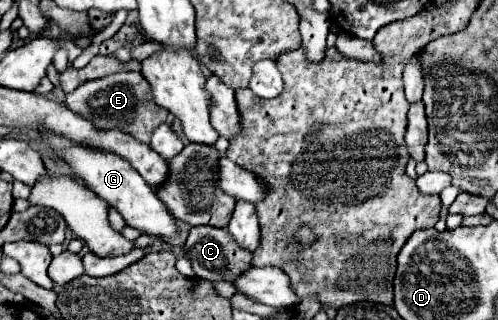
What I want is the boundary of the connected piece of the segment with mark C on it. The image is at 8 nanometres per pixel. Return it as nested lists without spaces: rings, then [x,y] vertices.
[[[210,226],[192,228],[190,236],[184,244],[184,256],[190,260],[194,274],[198,278],[204,278],[210,282],[216,282],[216,280],[234,282],[252,266],[250,252],[242,252],[242,248],[238,248],[238,244],[234,244],[234,238],[230,236],[230,232],[226,228],[210,228]]]

